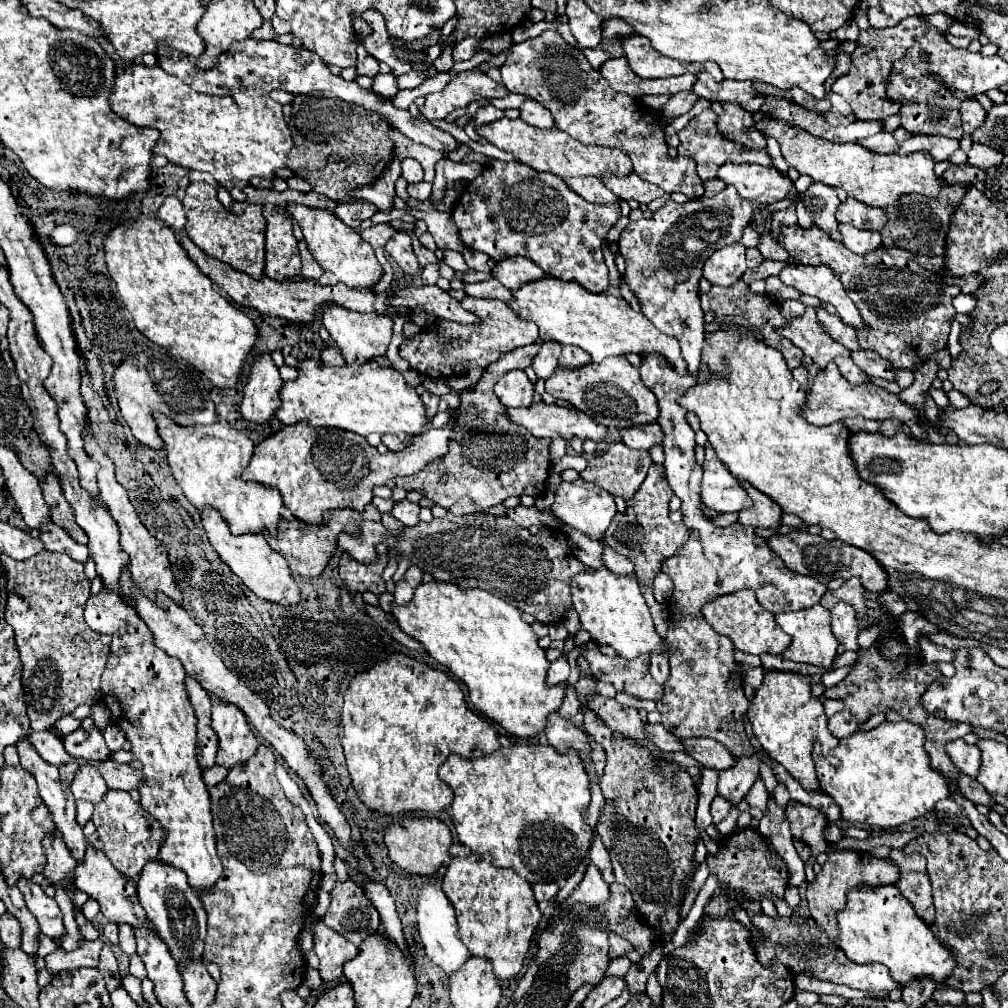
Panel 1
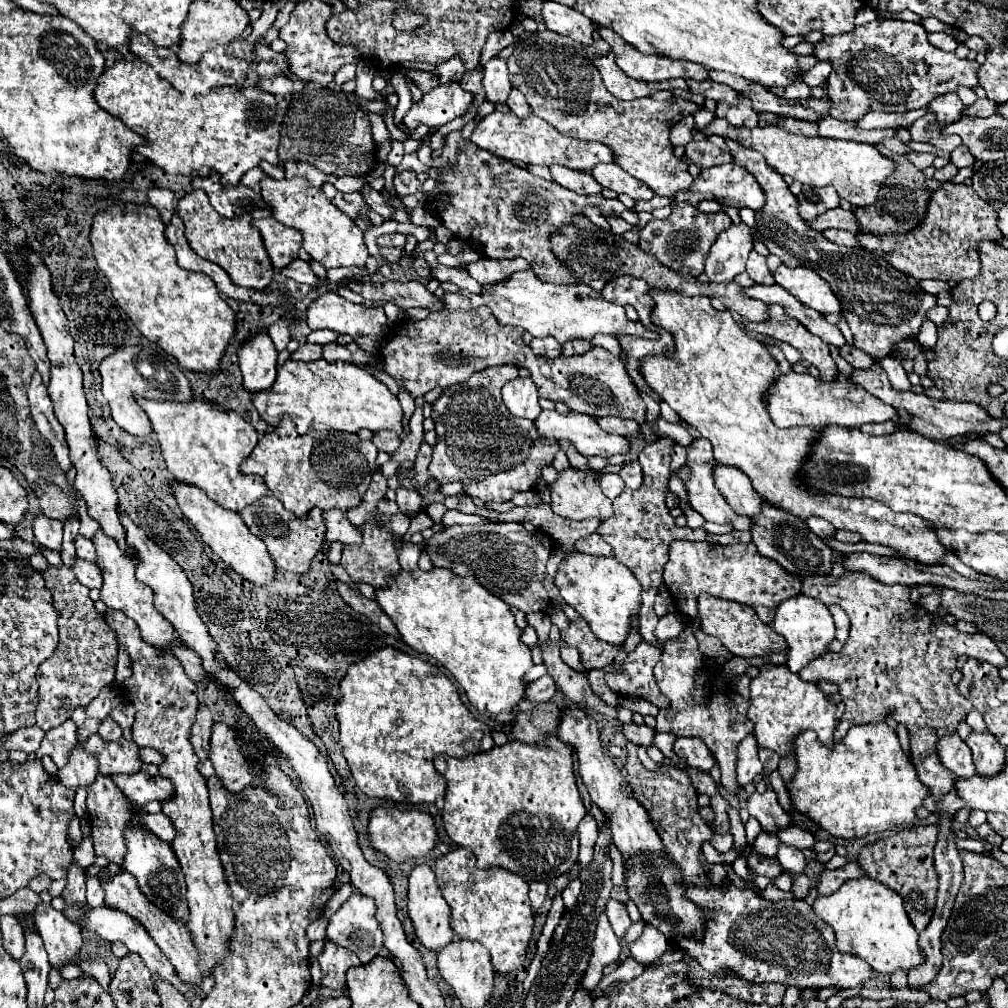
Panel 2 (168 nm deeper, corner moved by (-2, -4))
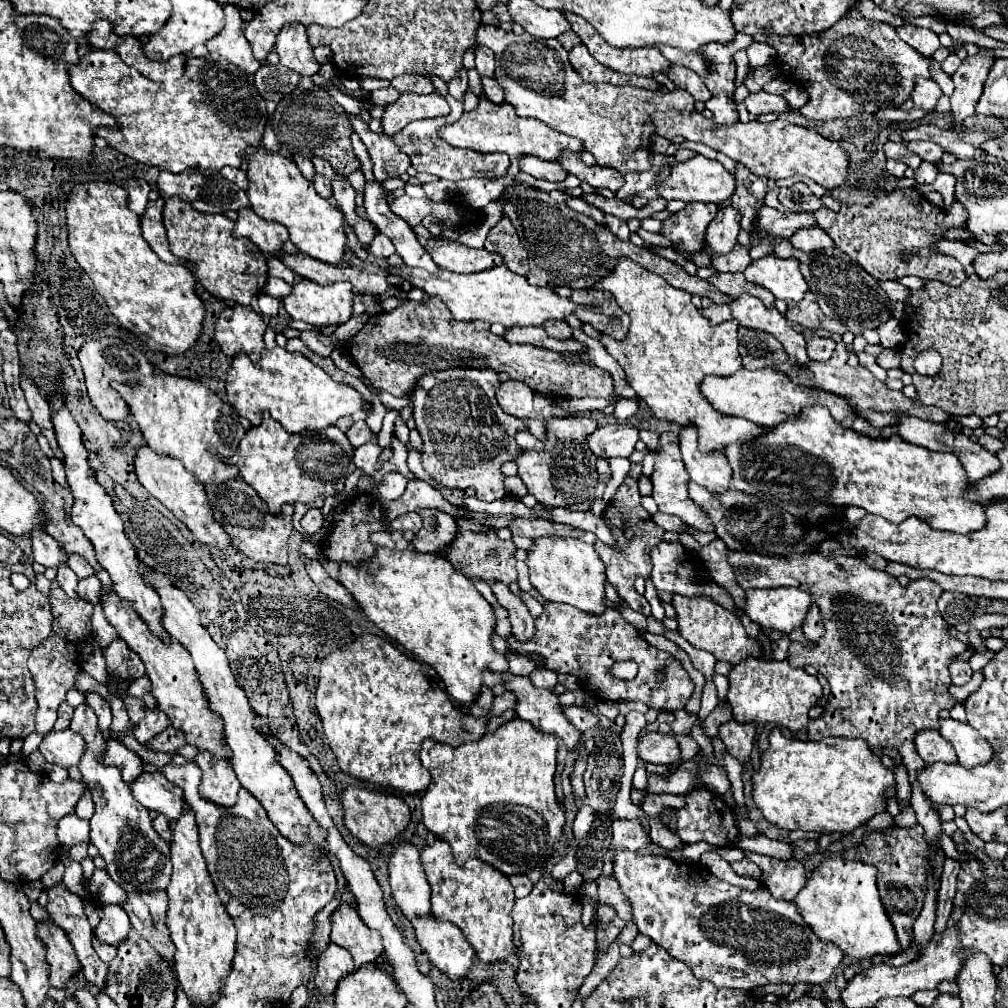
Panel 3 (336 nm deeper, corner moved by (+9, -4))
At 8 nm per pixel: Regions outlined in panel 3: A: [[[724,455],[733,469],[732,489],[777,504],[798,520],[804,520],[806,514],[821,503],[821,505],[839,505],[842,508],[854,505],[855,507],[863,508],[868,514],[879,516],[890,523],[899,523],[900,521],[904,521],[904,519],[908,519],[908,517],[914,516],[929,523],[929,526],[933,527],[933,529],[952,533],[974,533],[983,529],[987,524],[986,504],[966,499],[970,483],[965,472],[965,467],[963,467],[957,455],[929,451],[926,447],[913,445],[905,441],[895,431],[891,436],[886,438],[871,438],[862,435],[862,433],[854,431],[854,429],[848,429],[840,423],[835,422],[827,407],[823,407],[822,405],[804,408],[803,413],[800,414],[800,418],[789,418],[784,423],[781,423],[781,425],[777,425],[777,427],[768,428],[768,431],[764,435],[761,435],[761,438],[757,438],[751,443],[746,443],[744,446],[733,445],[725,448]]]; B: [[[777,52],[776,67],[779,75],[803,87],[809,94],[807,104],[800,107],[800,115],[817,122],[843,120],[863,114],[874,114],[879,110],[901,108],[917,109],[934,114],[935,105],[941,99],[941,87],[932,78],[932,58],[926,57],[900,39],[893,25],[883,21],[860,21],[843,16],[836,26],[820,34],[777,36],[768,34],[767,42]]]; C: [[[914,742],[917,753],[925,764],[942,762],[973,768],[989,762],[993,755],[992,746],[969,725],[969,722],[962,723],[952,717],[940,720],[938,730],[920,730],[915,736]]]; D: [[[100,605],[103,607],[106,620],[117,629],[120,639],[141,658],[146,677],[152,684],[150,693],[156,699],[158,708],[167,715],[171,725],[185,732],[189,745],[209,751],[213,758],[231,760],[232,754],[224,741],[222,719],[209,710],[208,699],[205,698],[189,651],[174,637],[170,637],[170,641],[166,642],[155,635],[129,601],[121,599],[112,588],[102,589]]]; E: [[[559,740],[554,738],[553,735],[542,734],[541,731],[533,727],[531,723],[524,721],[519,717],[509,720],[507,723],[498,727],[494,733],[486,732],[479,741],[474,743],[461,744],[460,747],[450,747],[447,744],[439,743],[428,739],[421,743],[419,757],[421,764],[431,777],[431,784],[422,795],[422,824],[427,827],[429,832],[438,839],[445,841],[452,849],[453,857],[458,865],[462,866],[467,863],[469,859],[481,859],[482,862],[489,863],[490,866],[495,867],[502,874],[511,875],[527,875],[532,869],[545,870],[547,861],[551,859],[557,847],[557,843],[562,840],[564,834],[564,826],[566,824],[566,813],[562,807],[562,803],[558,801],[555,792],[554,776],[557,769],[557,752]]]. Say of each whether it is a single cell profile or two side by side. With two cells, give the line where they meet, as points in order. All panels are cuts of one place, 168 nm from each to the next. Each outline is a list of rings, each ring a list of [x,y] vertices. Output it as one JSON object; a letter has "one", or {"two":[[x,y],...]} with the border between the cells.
{"A":"one","B":{"two":[[932,79],[921,77],[900,107]]},"C":{"two":[[938,729],[938,732],[953,747],[958,763]]},"D":"one","E":"one"}

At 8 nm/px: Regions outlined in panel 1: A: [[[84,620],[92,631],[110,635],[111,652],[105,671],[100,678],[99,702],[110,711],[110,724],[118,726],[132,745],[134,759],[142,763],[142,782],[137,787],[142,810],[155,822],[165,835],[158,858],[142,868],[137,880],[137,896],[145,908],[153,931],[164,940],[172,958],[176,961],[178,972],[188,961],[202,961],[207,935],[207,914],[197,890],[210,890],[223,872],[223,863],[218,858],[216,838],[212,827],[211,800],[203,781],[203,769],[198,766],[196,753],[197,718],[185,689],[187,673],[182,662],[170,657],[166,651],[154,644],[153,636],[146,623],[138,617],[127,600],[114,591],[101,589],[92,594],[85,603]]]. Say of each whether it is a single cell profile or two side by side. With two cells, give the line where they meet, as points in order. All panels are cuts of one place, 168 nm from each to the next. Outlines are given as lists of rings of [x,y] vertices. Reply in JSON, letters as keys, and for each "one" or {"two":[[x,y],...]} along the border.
{"A":{"two":[[157,860],[162,860],[167,864],[177,867],[186,876],[187,882],[196,890]]}}

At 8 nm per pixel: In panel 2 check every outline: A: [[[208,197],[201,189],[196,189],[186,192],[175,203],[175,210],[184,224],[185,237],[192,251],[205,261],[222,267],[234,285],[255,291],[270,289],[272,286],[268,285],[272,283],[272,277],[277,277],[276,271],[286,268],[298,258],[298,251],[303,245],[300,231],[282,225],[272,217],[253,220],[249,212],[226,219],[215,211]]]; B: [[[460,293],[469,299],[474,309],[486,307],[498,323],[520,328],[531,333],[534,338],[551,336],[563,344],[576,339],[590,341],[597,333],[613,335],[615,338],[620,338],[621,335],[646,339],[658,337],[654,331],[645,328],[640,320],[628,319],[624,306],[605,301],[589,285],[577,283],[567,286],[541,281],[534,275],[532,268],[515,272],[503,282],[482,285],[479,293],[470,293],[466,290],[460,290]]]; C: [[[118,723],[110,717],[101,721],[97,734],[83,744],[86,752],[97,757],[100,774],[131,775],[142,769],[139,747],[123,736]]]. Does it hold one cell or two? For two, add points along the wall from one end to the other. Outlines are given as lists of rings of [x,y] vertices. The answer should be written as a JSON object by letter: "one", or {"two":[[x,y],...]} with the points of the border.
{"A":{"two":[[253,220],[251,224],[263,240],[268,258],[276,270]]},"B":"one","C":{"two":[[97,734],[104,739],[112,740],[122,736]]}}

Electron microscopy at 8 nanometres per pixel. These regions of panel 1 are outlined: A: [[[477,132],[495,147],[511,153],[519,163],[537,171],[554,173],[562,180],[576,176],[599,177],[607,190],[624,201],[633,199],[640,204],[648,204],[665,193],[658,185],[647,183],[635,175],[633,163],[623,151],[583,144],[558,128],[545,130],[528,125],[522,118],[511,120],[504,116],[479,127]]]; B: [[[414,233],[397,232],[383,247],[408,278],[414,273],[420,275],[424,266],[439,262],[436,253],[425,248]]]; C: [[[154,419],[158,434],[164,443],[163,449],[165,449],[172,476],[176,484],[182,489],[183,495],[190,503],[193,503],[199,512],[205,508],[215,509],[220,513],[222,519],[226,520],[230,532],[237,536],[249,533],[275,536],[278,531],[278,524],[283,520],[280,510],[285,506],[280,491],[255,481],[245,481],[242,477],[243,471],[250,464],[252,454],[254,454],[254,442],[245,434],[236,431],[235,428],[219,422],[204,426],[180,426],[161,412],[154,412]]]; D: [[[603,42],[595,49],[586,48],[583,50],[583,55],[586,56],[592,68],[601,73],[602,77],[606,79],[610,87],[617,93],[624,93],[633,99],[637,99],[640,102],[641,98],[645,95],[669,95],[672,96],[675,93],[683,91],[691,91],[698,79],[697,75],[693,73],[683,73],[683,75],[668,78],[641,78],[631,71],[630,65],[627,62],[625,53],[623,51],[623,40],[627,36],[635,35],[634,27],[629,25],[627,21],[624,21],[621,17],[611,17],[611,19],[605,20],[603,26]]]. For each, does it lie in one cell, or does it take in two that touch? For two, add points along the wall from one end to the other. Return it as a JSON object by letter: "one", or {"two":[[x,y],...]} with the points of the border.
{"A":{"two":[[633,174],[618,176],[607,172],[601,177]]},"B":{"two":[[409,234],[411,248],[421,267]]},"C":"one","D":{"two":[[624,56],[609,58],[599,70]]}}

